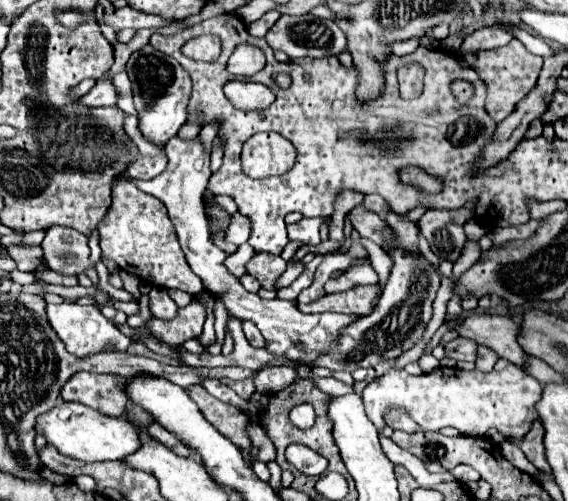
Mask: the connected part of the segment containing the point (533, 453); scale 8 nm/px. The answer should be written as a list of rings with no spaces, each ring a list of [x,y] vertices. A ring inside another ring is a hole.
[[[540,420],[534,422],[532,430],[528,432],[528,436],[522,440],[522,442],[514,442],[522,448],[522,452],[526,454],[526,458],[544,474],[552,474],[552,468],[550,464],[546,462],[546,456],[544,456],[544,426]]]

